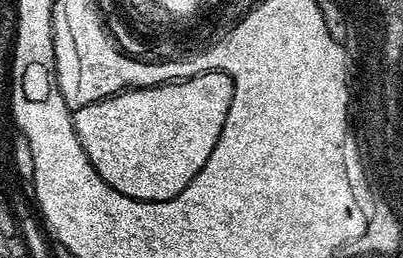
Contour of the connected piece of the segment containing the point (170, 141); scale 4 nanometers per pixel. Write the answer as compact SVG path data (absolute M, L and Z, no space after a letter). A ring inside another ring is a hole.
M226 71L203 72L174 83L159 84L154 87L136 87L133 90L121 91L117 95L97 100L93 104L83 105L82 108L72 112L73 128L79 137L79 145L83 145L83 153L87 153L95 173L99 173L99 177L104 183L111 185L111 189L115 189L132 199L138 199L144 203L158 203L173 199L179 193L183 193L183 189L187 189L187 185L191 185L191 181L197 176L199 169L203 169L203 165L207 165L207 157L211 157L211 149L215 149L215 145L219 141L219 133L223 133L223 125L227 121L227 113L231 109L232 96L233 78Z

